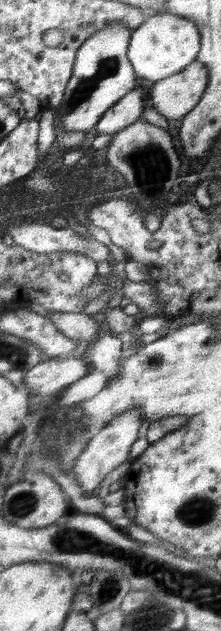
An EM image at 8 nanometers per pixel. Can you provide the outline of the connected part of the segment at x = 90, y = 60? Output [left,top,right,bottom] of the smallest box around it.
[56,22,137,140]

